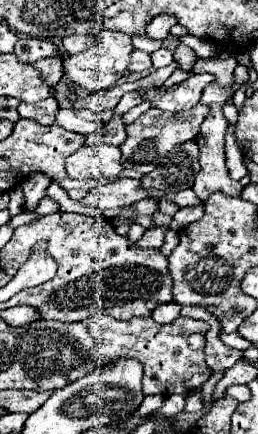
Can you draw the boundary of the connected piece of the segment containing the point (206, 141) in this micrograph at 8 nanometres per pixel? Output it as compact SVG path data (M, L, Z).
M210 84L202 92L202 98L200 98L200 104L210 108L210 114L206 116L206 120L200 126L200 132L196 134L196 144L200 148L200 158L198 160L200 160L202 170L196 174L196 184L192 186L192 190L198 194L200 200L206 200L214 192L222 192L226 196L240 196L240 192L242 192L242 184L234 182L230 178L228 168L226 168L226 156L224 156L224 136L226 136L226 130L228 130L228 120L222 114L222 106L226 104L226 100L230 96L232 96L232 90L224 90L224 88L218 88L218 86Z

